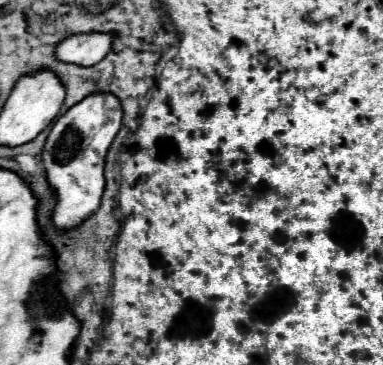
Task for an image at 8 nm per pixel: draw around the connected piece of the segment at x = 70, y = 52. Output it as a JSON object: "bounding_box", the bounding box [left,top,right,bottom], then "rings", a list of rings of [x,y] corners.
{"bounding_box":[56,32,114,66],"rings":[[[114,32],[72,34],[56,46],[56,58],[80,66],[94,66],[112,48]]]}

